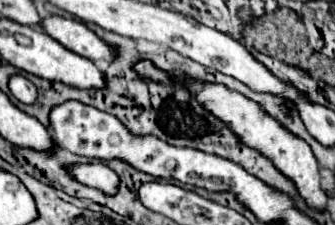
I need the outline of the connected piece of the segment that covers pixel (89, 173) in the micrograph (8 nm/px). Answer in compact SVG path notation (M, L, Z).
M77 164L69 170L81 184L93 186L105 194L115 194L119 186L117 174L107 164Z

